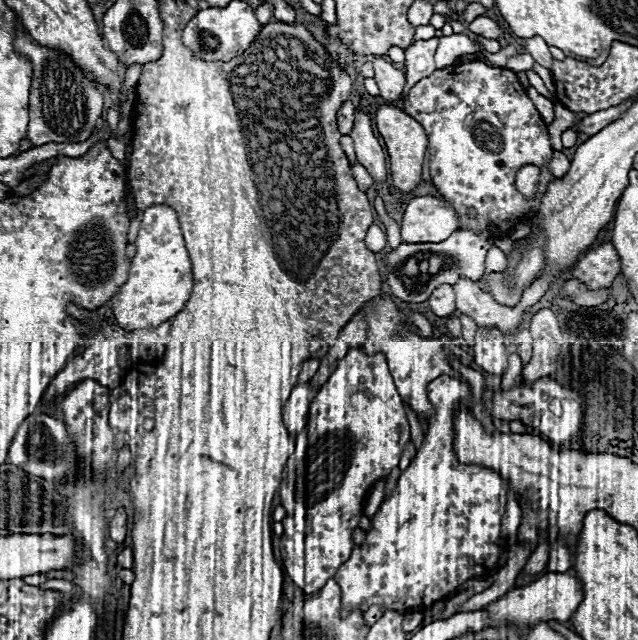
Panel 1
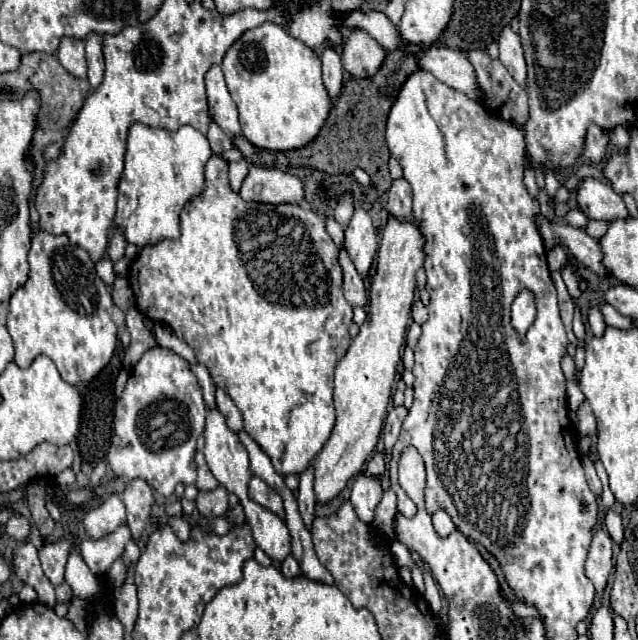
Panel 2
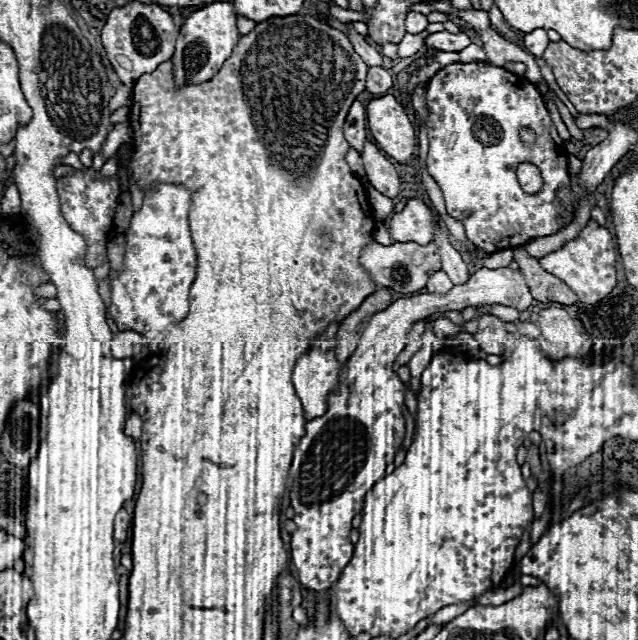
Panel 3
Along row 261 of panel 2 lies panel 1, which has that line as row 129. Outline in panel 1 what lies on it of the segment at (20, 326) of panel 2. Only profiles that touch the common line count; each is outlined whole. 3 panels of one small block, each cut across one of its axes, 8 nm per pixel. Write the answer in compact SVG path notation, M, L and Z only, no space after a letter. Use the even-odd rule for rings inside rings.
M18 32L16 50L34 66L32 90L30 90L30 124L28 124L28 140L34 146L42 146L46 142L82 142L92 134L96 120L102 114L102 92L96 90L94 82L84 76L84 72L60 50L48 50L30 40L26 32ZM46 70L46 80L42 80Z

